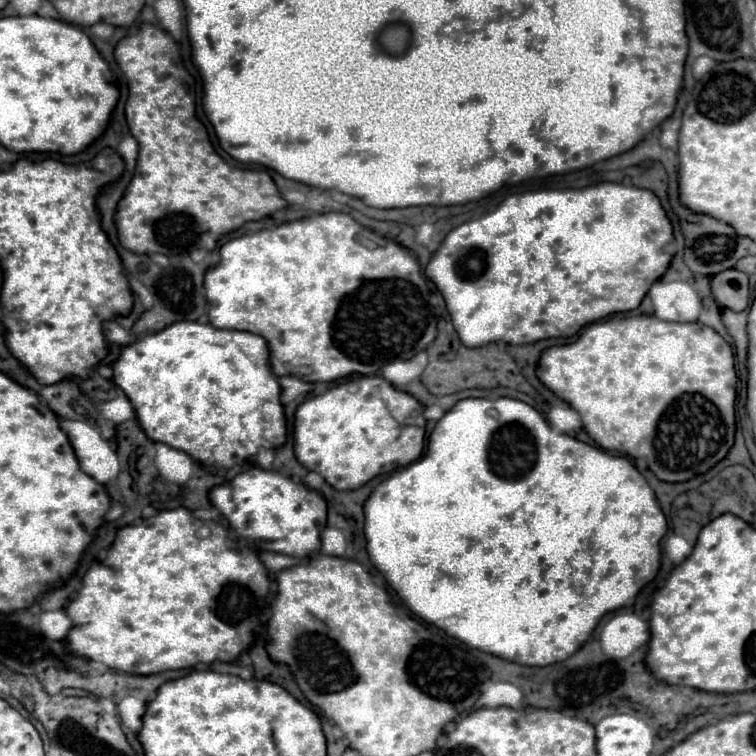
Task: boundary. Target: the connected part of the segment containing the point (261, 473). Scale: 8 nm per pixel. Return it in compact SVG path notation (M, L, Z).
M257 466L243 470L231 482L213 486L209 500L229 522L231 530L239 538L253 540L259 550L305 558L321 548L319 534L327 526L327 504L323 496L275 470Z

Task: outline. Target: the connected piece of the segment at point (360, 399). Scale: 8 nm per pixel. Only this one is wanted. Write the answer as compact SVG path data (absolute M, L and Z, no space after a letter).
M359 376L297 406L293 450L307 470L319 472L337 490L355 490L375 476L407 466L423 452L423 404L395 390L381 376Z

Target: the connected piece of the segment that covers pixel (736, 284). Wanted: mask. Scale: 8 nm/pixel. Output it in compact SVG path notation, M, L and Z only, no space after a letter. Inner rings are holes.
M729 268L711 278L711 292L715 302L721 308L731 308L735 312L741 312L749 306L749 286L747 286L747 274Z

